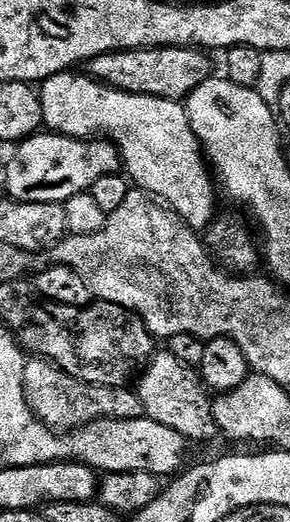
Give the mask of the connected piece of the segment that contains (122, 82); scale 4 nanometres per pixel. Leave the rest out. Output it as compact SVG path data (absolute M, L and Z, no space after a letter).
M156 46L149 50L117 50L113 54L102 54L89 63L90 77L103 82L114 90L130 94L148 94L168 98L174 102L186 100L201 84L213 76L211 62L206 53L198 48L185 46Z

